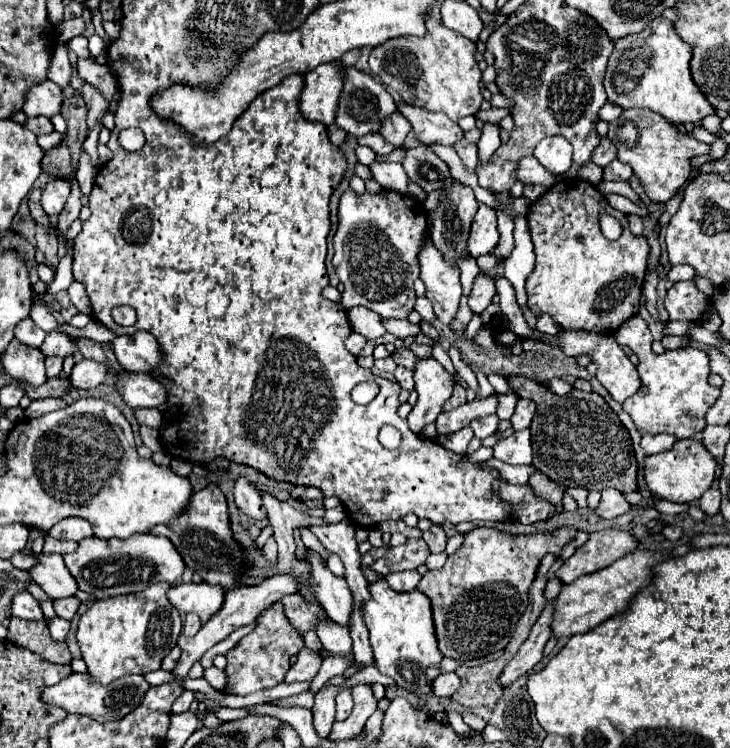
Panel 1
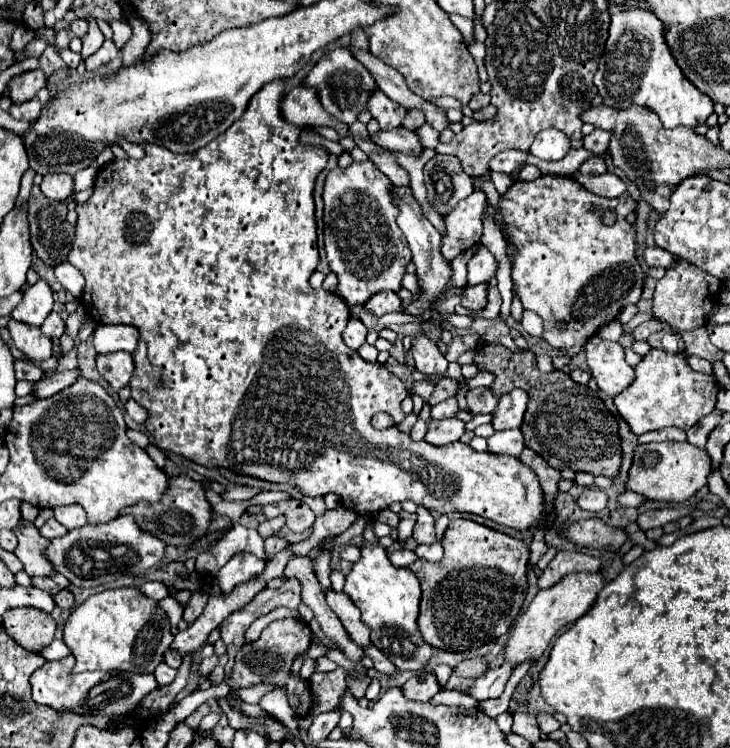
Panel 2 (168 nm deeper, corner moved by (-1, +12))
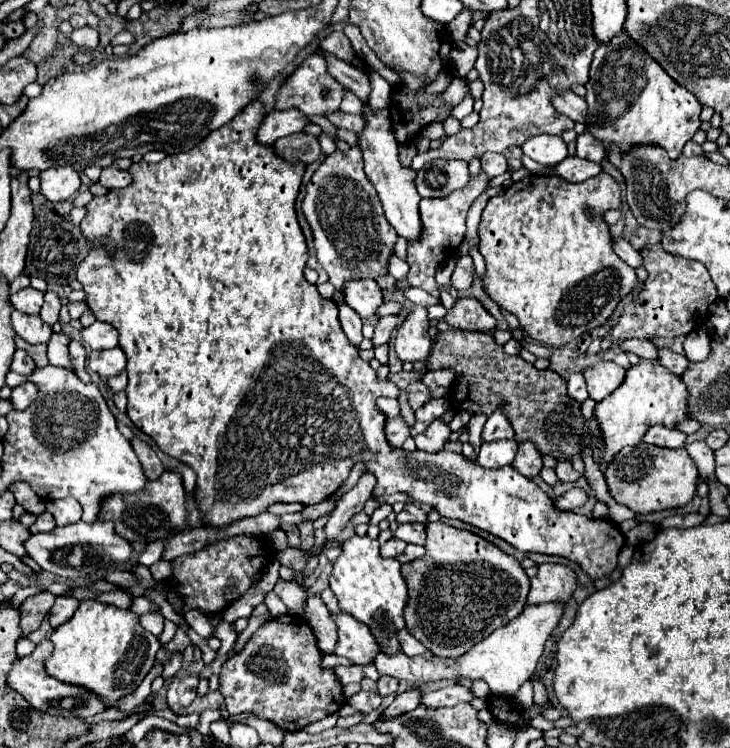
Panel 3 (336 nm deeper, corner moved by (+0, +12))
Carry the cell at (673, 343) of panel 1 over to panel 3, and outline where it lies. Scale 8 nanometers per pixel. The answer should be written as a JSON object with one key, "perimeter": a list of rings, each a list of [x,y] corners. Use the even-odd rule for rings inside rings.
{"perimeter":[[[625,340],[619,344],[623,352],[633,352],[639,358],[645,360],[655,360],[657,358],[657,346],[651,340]]]}

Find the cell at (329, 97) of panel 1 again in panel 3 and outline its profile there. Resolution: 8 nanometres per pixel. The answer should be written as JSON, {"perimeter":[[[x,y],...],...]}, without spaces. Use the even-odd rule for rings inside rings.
{"perimeter":[[[273,110],[263,118],[255,138],[257,138],[257,142],[271,146],[275,140],[279,140],[283,136],[301,132],[307,124],[309,124],[307,118],[299,110],[285,110],[285,112]]]}

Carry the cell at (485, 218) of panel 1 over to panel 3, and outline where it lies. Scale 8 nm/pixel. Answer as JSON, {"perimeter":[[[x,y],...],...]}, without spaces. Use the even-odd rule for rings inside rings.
{"perimeter":[[[479,172],[479,174],[471,176],[471,180],[467,182],[467,188],[459,188],[459,192],[451,192],[451,196],[445,196],[445,198],[423,198],[419,202],[419,214],[421,214],[423,230],[421,230],[419,240],[409,242],[409,246],[407,246],[405,262],[409,264],[409,274],[403,280],[397,280],[397,288],[417,286],[417,288],[423,288],[425,292],[429,292],[431,296],[439,298],[439,288],[435,282],[435,270],[445,258],[449,258],[451,248],[459,248],[463,244],[467,210],[473,204],[473,200],[481,192],[487,190],[487,186],[489,186],[489,176],[485,172]]]}

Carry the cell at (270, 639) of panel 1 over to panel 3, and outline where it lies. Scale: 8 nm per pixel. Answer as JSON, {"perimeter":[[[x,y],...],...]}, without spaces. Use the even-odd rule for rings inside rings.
{"perimeter":[[[285,614],[279,618],[273,618],[265,622],[245,644],[243,652],[237,656],[231,656],[221,668],[219,673],[219,691],[225,699],[226,709],[231,716],[237,714],[253,714],[261,720],[269,720],[281,730],[303,730],[307,724],[317,722],[333,712],[337,712],[347,700],[343,696],[343,686],[335,678],[333,668],[321,666],[323,654],[319,652],[315,644],[315,636],[309,628],[309,624],[301,616]]]}

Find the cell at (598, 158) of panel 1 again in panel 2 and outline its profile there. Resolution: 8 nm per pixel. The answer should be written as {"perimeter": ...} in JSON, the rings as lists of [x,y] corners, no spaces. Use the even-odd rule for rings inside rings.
{"perimeter":[[[596,128],[592,134],[584,136],[584,148],[586,148],[588,152],[592,152],[592,154],[602,154],[602,152],[606,152],[606,150],[608,150],[608,144],[610,144],[608,132],[598,130],[598,128]]]}

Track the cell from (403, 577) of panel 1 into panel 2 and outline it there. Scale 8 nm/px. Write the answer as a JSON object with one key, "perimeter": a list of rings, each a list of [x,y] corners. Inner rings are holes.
{"perimeter":[[[398,550],[398,552],[392,552],[392,554],[390,554],[390,562],[392,562],[396,568],[406,568],[406,566],[410,566],[414,560],[416,560],[416,554],[414,554],[412,550]]]}

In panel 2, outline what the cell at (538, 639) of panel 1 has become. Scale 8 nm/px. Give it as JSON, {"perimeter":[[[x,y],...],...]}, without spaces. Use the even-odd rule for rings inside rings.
{"perimeter":[[[502,664],[500,668],[492,668],[486,674],[482,674],[480,678],[476,678],[474,686],[468,690],[470,696],[474,696],[476,700],[486,700],[486,698],[498,698],[504,692],[504,686],[508,682],[508,678],[514,672],[514,664]]]}

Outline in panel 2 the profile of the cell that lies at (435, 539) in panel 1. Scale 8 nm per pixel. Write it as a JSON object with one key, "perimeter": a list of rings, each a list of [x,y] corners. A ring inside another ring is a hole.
{"perimeter":[[[418,508],[416,514],[418,514],[418,520],[416,520],[412,538],[418,544],[432,544],[432,542],[436,542],[436,530],[434,530],[434,518],[432,518],[432,514],[426,508]]]}

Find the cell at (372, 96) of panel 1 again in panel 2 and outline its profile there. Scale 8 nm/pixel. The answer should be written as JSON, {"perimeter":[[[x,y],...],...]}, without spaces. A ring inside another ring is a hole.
{"perimeter":[[[344,48],[344,50],[332,50],[326,52],[318,64],[310,70],[310,74],[304,78],[306,86],[314,86],[318,90],[318,98],[322,102],[322,106],[340,122],[352,124],[356,122],[358,114],[368,110],[368,98],[372,96],[372,92],[376,92],[378,84],[374,80],[374,76],[368,72],[368,68],[364,68],[354,54]]]}

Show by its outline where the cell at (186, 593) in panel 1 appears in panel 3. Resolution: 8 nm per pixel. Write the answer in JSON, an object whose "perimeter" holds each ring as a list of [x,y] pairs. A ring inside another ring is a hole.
{"perimeter":[[[113,590],[113,592],[107,592],[107,594],[99,594],[95,600],[103,602],[103,604],[117,606],[117,608],[129,608],[133,598],[127,592],[123,592],[123,590]]]}

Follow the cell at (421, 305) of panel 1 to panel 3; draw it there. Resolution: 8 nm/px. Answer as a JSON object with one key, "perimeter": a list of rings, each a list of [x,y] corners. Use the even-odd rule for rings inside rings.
{"perimeter":[[[393,254],[393,258],[391,258],[391,262],[389,262],[389,274],[393,276],[393,278],[405,278],[405,274],[407,274],[407,264],[399,258],[399,256],[395,256]]]}

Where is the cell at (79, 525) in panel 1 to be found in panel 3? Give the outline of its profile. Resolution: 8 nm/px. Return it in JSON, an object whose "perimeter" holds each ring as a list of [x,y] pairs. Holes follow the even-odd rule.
{"perimeter":[[[71,498],[47,502],[47,512],[53,514],[57,526],[67,526],[81,520],[81,504]]]}

